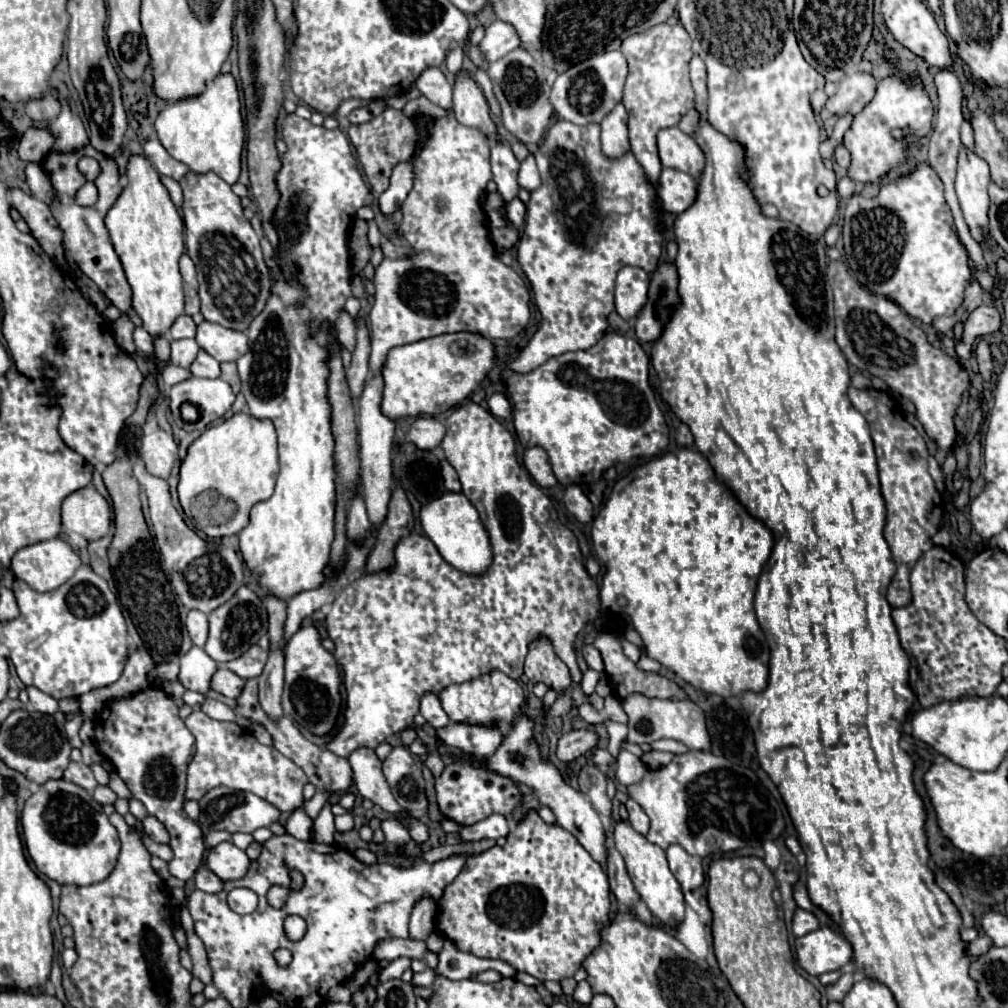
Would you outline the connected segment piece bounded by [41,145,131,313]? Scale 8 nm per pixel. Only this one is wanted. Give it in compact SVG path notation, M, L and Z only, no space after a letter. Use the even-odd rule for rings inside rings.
M91 145L81 147L79 151L71 151L71 153L59 153L59 151L49 151L45 155L45 159L41 161L41 169L49 175L51 171L51 183L53 183L53 191L55 191L55 199L51 201L51 213L53 217L59 221L59 227L63 229L65 237L63 237L63 247L67 251L67 255L77 263L77 267L105 293L105 297L123 313L127 313L131 309L131 287L125 279L123 267L119 263L119 257L115 255L115 249L111 247L111 239L107 235L107 227L105 227L105 215L107 211L113 207L115 199L121 193L121 185L119 185L119 167L115 163L113 157L107 157L99 151L95 151ZM83 157L95 157L101 163L101 175L95 179L95 185L99 189L99 199L95 205L91 207L81 207L75 203L75 193L81 185L85 185L85 177L77 171L77 161Z

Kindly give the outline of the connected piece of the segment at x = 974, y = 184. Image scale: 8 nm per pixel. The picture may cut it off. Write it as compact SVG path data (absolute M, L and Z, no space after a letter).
M961 147L955 191L963 217L969 225L969 231L977 243L985 241L987 229L987 211L989 211L989 165L979 159L975 153Z

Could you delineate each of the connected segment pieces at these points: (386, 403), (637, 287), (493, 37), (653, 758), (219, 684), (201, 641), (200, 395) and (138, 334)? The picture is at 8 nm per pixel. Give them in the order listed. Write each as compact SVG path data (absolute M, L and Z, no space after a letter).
M449 333L449 335L437 335L429 337L417 343L393 347L387 353L387 359L381 367L383 377L383 399L381 399L381 411L385 417L397 421L405 417L415 415L439 415L457 405L463 403L471 394L471 391L485 379L489 369L495 365L495 353L489 339L473 333Z
M623 267L617 273L615 283L615 309L623 319L633 319L639 315L647 301L649 277L641 267Z
M493 21L487 29L485 29L485 37L479 43L481 51L485 53L485 57L489 61L497 61L503 55L507 55L509 51L517 49L521 45L521 39L515 31L515 27L511 27L511 23L503 23L503 21Z
M651 751L651 753L645 753L643 755L643 763L647 765L647 767L663 767L663 765L667 765L671 759L673 759L675 755L671 755L671 753L661 753L661 751Z
M219 667L215 671L215 675L211 677L211 689L225 695L225 697L231 697L231 699L241 695L243 685L245 685L245 681L239 679L239 675L229 671L227 667Z
M189 611L187 615L187 631L191 635L193 645L203 647L207 641L207 631L209 631L209 623L207 623L207 615L201 611Z
M191 377L187 381L181 381L171 387L169 391L169 401L171 401L171 413L177 423L181 423L181 413L179 407L189 401L199 407L199 421L189 423L187 431L203 431L209 423L215 419L223 417L229 407L235 401L235 395L223 379L199 379Z
M135 327L135 331L133 331L133 343L135 343L135 347L139 351L153 353L153 337L143 327Z

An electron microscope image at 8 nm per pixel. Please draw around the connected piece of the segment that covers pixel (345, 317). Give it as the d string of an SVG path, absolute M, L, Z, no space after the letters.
M343 309L335 321L335 331L337 331L337 341L353 351L355 349L355 325L353 325L353 317Z

